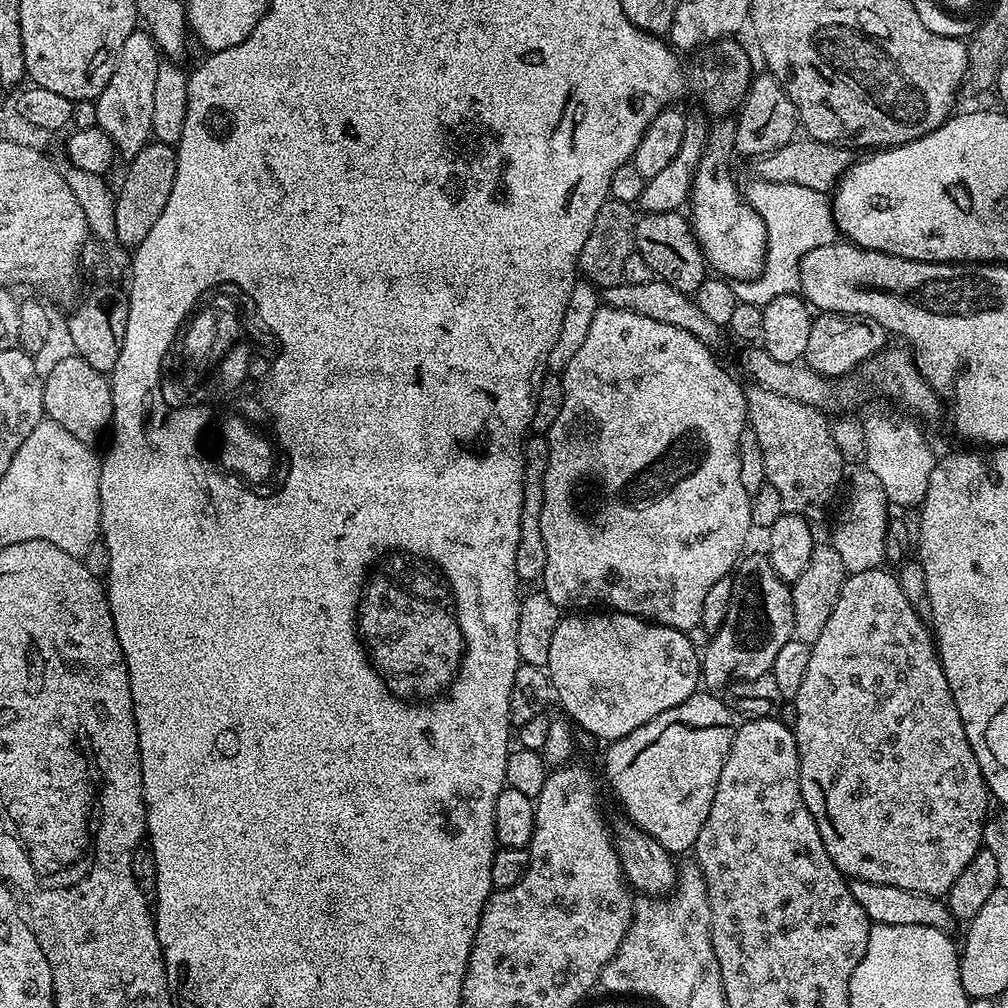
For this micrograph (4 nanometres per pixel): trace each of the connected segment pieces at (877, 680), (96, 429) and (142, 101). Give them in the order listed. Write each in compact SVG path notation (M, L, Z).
M884 566L874 567L861 572L851 573L845 579L838 602L830 610L830 618L818 642L812 644L810 666L806 666L806 678L802 678L802 690L796 695L798 722L795 726L796 745L800 755L800 789L804 804L810 810L818 826L818 834L826 846L826 854L834 862L838 871L852 880L878 882L886 886L898 886L902 890L921 892L933 898L947 897L950 886L954 886L958 874L970 866L970 862L982 851L984 828L988 812L990 793L984 783L984 775L978 766L978 758L966 738L950 682L946 682L944 667L940 665L940 654L936 650L936 641L929 625L920 620L918 614L902 594L902 586L897 577L888 573Z
M64 356L43 377L44 414L58 426L70 430L74 438L91 445L112 422L112 385L103 372L94 370L81 356Z
M147 31L132 32L130 38L126 38L126 42L118 54L118 62L114 66L114 74L110 74L110 82L106 82L102 94L94 101L94 107L96 107L95 123L116 143L116 151L121 157L136 156L138 150L142 150L144 145L153 139L151 122L153 121L154 84L158 79L161 63L162 53Z

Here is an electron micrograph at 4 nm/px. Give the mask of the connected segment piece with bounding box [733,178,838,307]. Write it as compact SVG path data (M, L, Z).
M759 178L753 181L745 187L744 196L766 226L767 254L759 275L753 280L735 281L733 288L739 303L764 307L776 297L799 291L801 258L818 246L835 243L838 229L825 193L798 183L765 182Z

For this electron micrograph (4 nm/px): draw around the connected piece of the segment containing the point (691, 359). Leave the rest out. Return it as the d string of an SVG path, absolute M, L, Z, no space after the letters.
M602 306L602 307L600 307L600 309L598 309L598 311L597 311L597 312L596 312L596 313L595 313L595 314L594 314L594 322L590 322L590 330L589 330L589 332L588 332L588 333L587 333L587 334L586 334L586 339L585 339L585 341L583 341L583 342L582 342L582 346L581 346L581 347L580 347L580 349L579 349L579 350L578 350L578 351L576 351L576 353L574 353L574 358L570 358L570 362L569 362L569 363L568 363L568 365L566 365L566 367L564 367L564 370L563 370L563 373L562 373L562 377L563 377L563 382L564 382L564 401L563 401L563 402L562 402L562 406L561 406L561 409L560 409L560 410L559 410L559 412L558 412L558 416L557 416L557 418L555 418L555 419L554 419L554 422L553 422L553 425L552 425L552 426L550 426L550 428L549 428L549 429L548 429L548 431L547 431L547 433L546 433L546 435L547 435L547 437L548 437L548 465L547 465L547 466L546 466L546 474L545 474L545 475L544 475L544 505L543 505L543 506L542 506L542 542L546 542L546 570L545 570L545 571L544 571L544 579L543 579L543 581L542 581L542 591L543 591L543 592L544 592L544 593L545 593L545 594L546 594L546 595L547 595L547 596L548 596L548 597L549 597L549 598L550 598L550 602L554 602L554 603L555 603L555 604L557 604L557 605L558 605L558 607L560 607L560 608L561 608L561 610L584 610L584 609L587 609L587 608L584 608L584 607L586 607L586 606L587 606L587 604L600 604L600 605L596 605L596 606L603 606L603 607L604 607L604 608L605 608L605 609L608 609L608 610L615 610L615 611L617 611L617 612L625 612L625 613L626 613L626 614L630 614L630 615L631 615L631 616L639 616L639 617L640 617L640 619L641 619L641 620L647 620L647 621L649 621L649 622L651 622L651 623L654 623L654 624L664 624L664 625L665 625L665 626L667 626L667 628L676 628L676 629L678 629L678 631L679 631L679 632L687 632L687 633L691 633L691 632L692 632L692 631L693 631L693 629L692 629L692 627L694 627L694 626L695 626L695 627L697 627L697 625L699 625L699 624L700 624L700 618L701 618L701 616L702 616L702 602L706 602L706 594L707 594L707 592L708 592L708 591L709 591L709 590L710 590L710 586L714 586L714 582L718 582L718 581L719 581L719 580L723 580L723 579L725 579L725 577L727 577L727 576L728 576L728 575L729 575L729 573L731 573L731 572L732 572L732 571L733 571L733 569L735 569L735 567L736 567L736 565L737 565L737 563L738 563L738 561L739 561L739 559L740 559L740 557L741 557L741 555L742 555L742 553L743 553L743 552L744 552L744 551L745 551L745 548L744 548L744 543L746 543L746 542L747 542L747 540L748 540L748 532L749 532L749 533L751 533L751 532L752 532L752 531L753 531L753 527L752 527L752 519L751 519L751 518L750 518L750 506L751 506L751 505L752 505L752 498L751 498L751 495L750 495L750 494L749 494L749 493L748 493L748 491L747 491L747 490L746 490L746 486L742 486L742 474L741 474L741 473L740 473L740 471L738 471L738 454L739 454L739 453L740 453L740 436L741 436L741 434L742 434L742 433L743 433L743 432L744 432L744 431L745 431L745 430L746 430L746 425L747 425L747 424L748 424L748 423L749 423L749 421L748 421L748 414L747 414L747 402L746 402L746 400L745 400L745 389L744 389L744 388L743 388L743 387L742 387L742 385L741 385L741 386L740 386L740 384L739 384L739 382L738 382L738 381L736 381L736 380L735 380L735 378L734 378L734 377L732 377L732 376L731 376L731 374L730 374L730 373L728 373L728 372L727 372L727 370L726 370L726 369L724 369L724 368L723 368L723 366L722 366L722 365L720 365L720 364L719 364L719 362L718 362L718 361L716 361L716 360L715 360L715 358L714 358L714 357L712 357L712 352L713 352L713 349L712 349L712 348L711 348L711 347L709 347L709 345L707 345L707 344L703 344L703 342L702 342L702 341L700 341L700 340L699 340L699 339L698 339L698 338L696 338L696 337L695 337L695 336L694 336L694 334L692 334L692 333L687 333L687 332L686 332L686 330L682 330L682 329L678 329L678 328L677 328L677 326L672 326L672 325L668 325L668 324L667 324L667 323L666 323L666 322L662 322L662 321L655 321L655 320L654 320L654 318L648 318L648 317L643 317L643 316L642 316L642 314L638 314L638 313L634 313L634 312L631 312L631 311L630 311L630 310L626 310L626 309L616 309L616 308L612 308L612 307L607 307L607 306Z

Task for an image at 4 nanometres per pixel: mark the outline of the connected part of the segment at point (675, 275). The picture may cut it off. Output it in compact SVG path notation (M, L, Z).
M683 211L644 212L636 221L635 251L646 258L655 279L665 280L687 294L695 294L710 272L704 251L692 232L689 217Z

